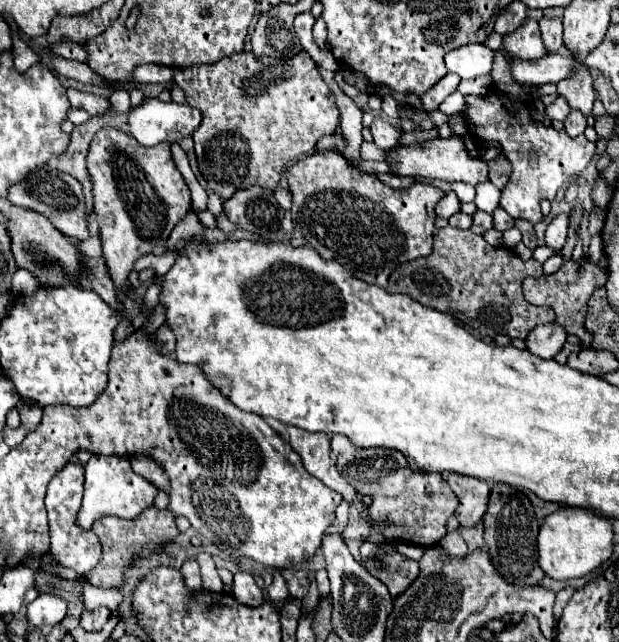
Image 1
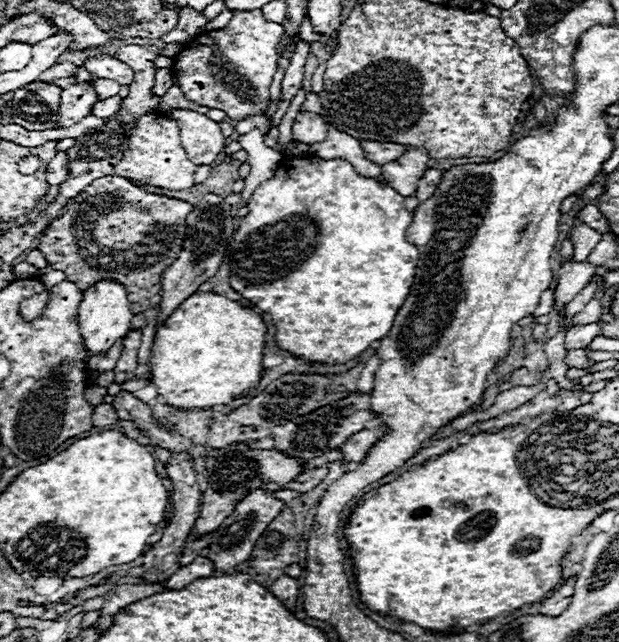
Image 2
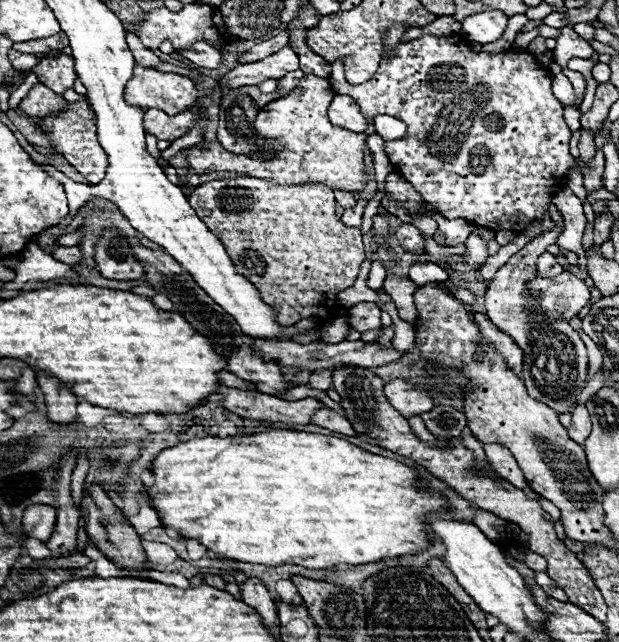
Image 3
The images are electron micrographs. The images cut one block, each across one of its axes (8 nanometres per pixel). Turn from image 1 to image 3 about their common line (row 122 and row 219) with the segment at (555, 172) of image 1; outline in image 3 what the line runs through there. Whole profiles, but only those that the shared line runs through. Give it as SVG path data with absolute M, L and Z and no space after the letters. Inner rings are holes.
M392 26L386 36L384 36L384 58L380 62L380 68L378 72L374 74L374 78L370 78L368 82L364 84L358 84L358 86L352 86L346 82L344 78L344 66L342 62L334 62L332 64L332 76L330 76L330 84L334 88L336 94L346 94L346 96L352 96L360 108L362 108L362 114L366 116L366 120L374 120L376 114L390 114L398 120L402 120L406 124L406 136L400 138L400 140L392 140L392 142L386 142L386 154L390 158L390 162L402 172L402 176L416 188L416 192L430 204L438 206L442 210L442 214L446 218L464 218L468 222L474 222L476 226L486 226L486 228L494 228L494 230L514 230L514 232L522 232L526 230L532 222L536 220L542 220L544 214L548 212L550 208L550 202L552 202L552 196L554 196L554 190L560 186L562 178L570 172L570 168L574 166L574 158L568 150L568 142L570 142L570 128L566 126L564 122L564 108L562 104L554 98L552 94L552 74L544 68L540 68L538 60L534 54L530 52L500 52L500 54L488 54L488 52L470 52L470 46L468 42L464 40L464 36L460 34L454 34L454 36L432 36L432 34L424 34L416 40L410 40L410 42L400 42L400 38L404 36L406 32L406 26ZM390 48L396 48L396 56L394 58L386 58L386 52Z

